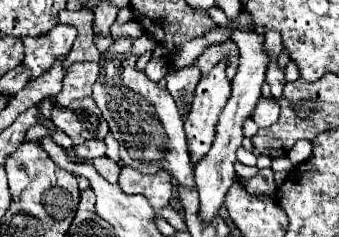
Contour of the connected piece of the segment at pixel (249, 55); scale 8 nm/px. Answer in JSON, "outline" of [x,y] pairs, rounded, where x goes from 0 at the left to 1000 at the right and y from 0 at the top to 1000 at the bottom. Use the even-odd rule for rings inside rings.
{"outline":[[[705,131],[705,139],[687,139],[687,173],[705,198],[705,283],[699,283],[699,308],[687,325],[687,392],[681,392],[681,418],[670,426],[670,443],[646,494],[628,620],[575,696],[575,781],[581,781],[587,831],[593,831],[587,916],[599,932],[622,932],[634,916],[634,899],[646,899],[676,789],[699,764],[687,688],[693,688],[693,637],[711,620],[711,595],[717,595],[711,519],[740,494],[746,451],[770,418],[770,359],[782,342],[782,291],[794,274],[794,232],[782,215],[782,156],[770,139]]]}

